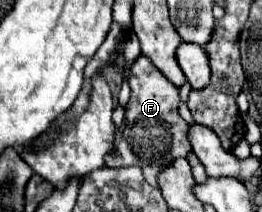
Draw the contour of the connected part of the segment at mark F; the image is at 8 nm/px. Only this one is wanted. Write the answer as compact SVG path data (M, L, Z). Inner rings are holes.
M138 56L132 64L132 76L130 76L130 102L126 104L126 116L124 124L116 132L116 150L114 158L106 162L110 168L122 168L122 166L138 166L144 172L144 178L150 186L158 188L158 174L166 170L176 158L186 158L188 152L192 152L192 144L188 138L190 124L182 120L178 114L180 94L178 88L168 82L162 72L156 70L156 66L146 58Z

